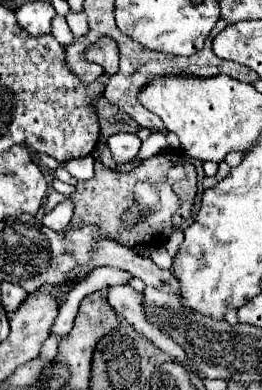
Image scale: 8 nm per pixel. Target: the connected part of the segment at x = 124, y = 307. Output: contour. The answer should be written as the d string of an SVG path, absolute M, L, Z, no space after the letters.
M120 284L120 286L110 286L108 294L106 294L108 304L122 314L138 332L142 332L144 336L148 336L160 350L172 354L176 360L180 360L182 364L192 372L196 373L192 366L192 360L188 360L184 356L184 350L172 342L168 336L164 336L154 324L150 324L144 316L144 304L142 304L142 294L138 294L130 284Z

